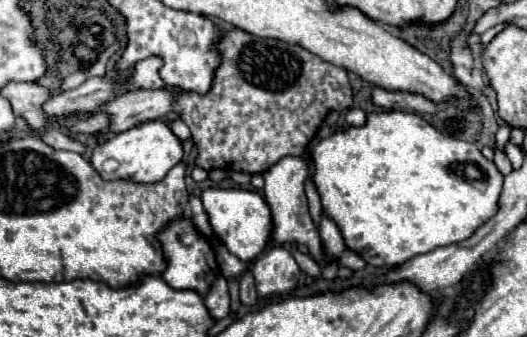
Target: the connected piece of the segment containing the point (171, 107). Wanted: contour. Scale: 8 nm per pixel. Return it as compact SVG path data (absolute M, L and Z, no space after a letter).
M233 29L223 33L219 51L223 61L215 73L213 87L207 95L183 93L175 95L169 89L147 91L147 89L129 89L121 95L107 99L99 111L109 117L107 133L123 133L139 123L155 121L167 113L177 113L183 123L187 123L191 137L197 145L195 165L205 171L225 169L225 171L243 171L243 173L265 173L279 159L287 155L309 159L305 149L317 135L329 111L347 111L353 105L353 93L347 79L347 71L343 67L331 65L321 57L309 53L299 45L289 45L277 39L263 39L241 29Z

